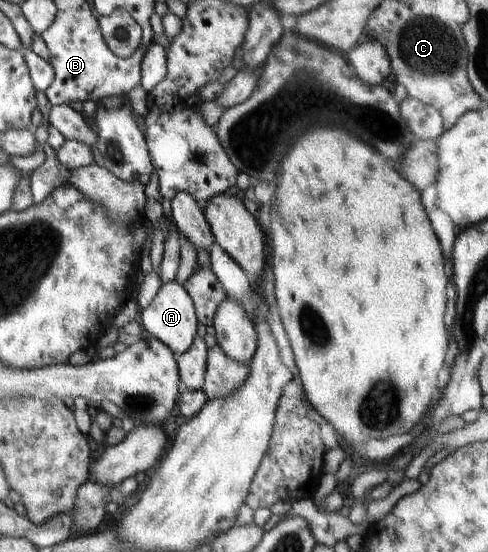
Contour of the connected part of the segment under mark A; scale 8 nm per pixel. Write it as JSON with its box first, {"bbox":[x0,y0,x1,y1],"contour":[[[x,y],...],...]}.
{"bbox":[139,281,198,354],"contour":[[[176,281],[161,284],[149,307],[139,313],[139,322],[143,329],[153,335],[153,338],[161,341],[175,354],[185,353],[197,335],[198,319],[193,300],[183,285]]]}

